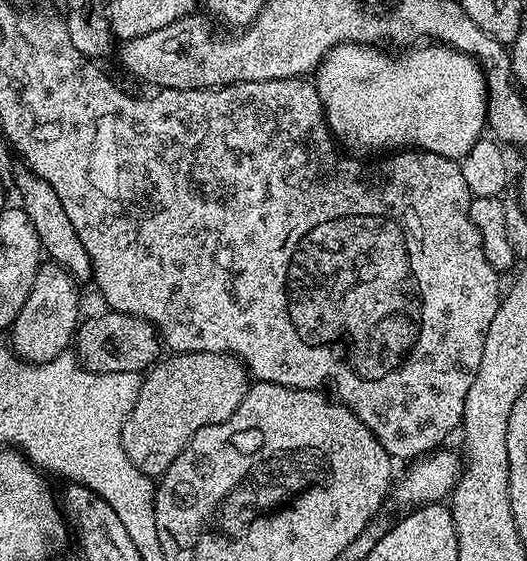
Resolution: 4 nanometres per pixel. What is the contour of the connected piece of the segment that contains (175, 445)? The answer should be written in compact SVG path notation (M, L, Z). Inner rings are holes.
M184 351L167 358L171 359L156 362L142 376L135 408L123 426L123 448L129 461L138 471L152 477L162 477L198 431L233 417L249 386L249 372L243 360L233 355Z

